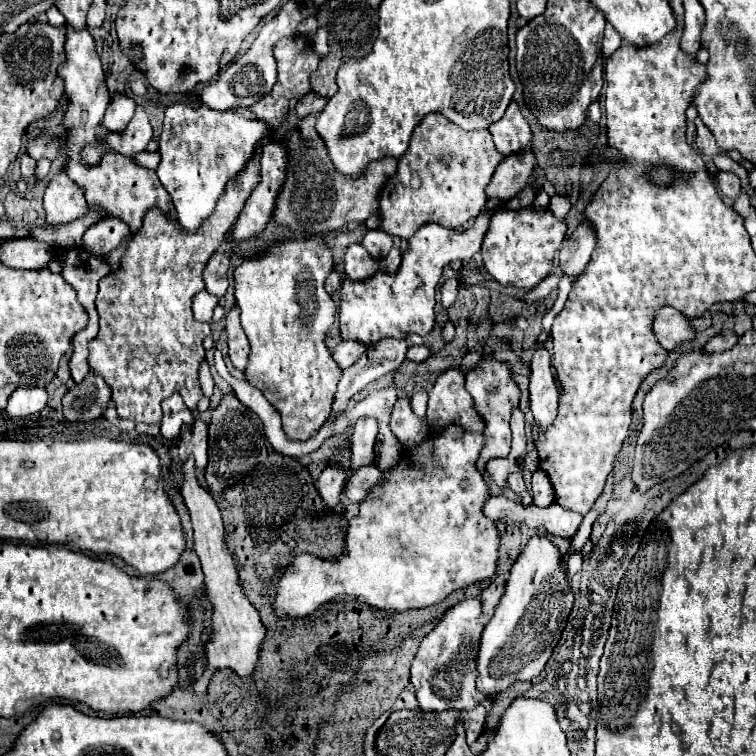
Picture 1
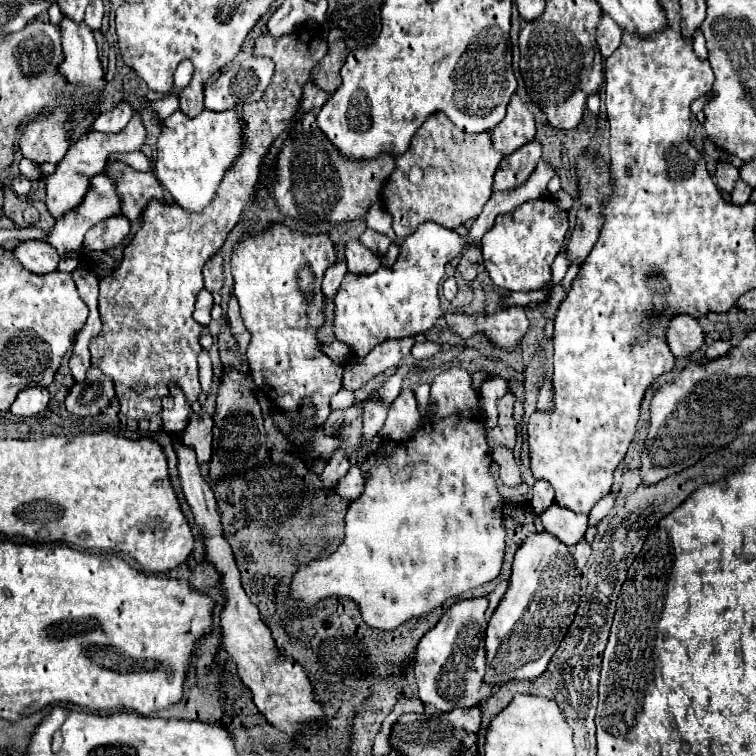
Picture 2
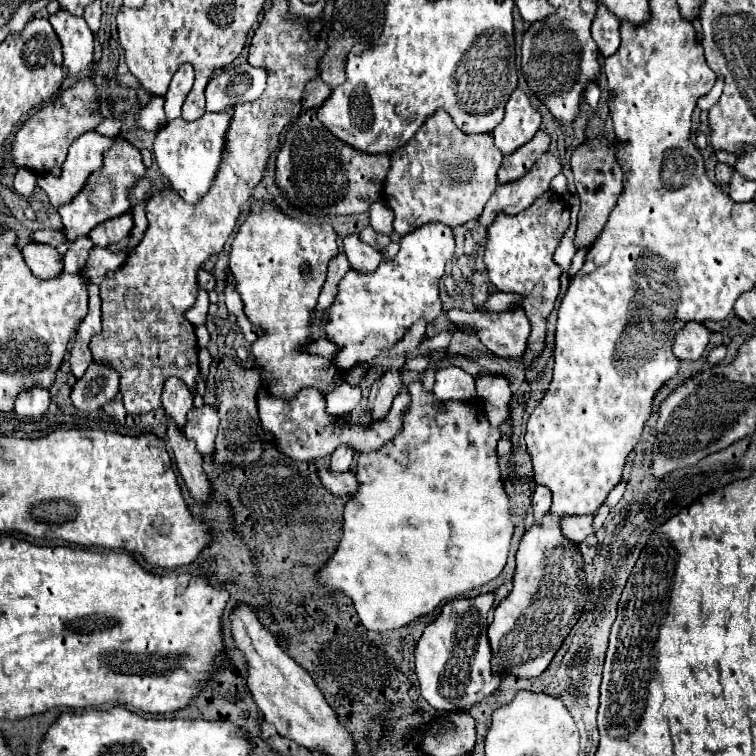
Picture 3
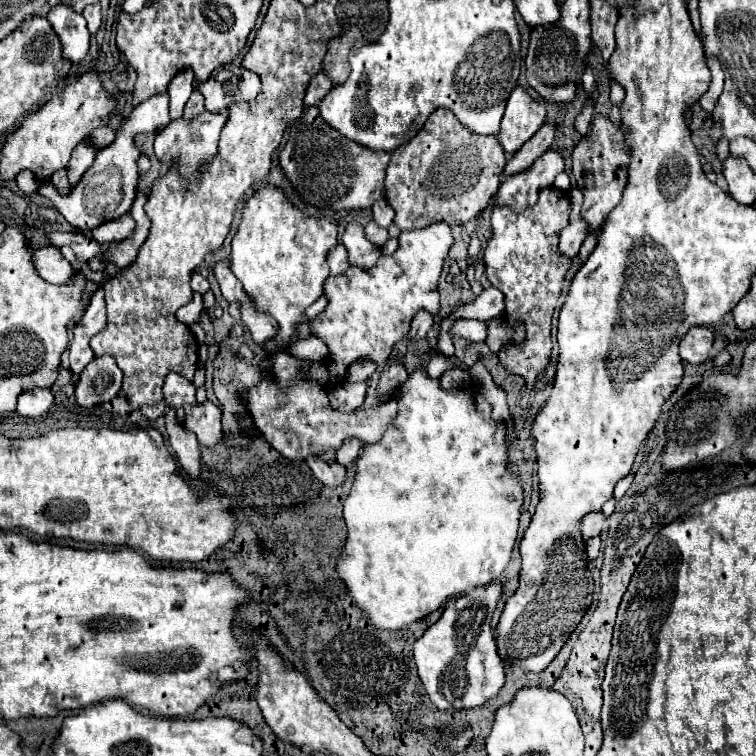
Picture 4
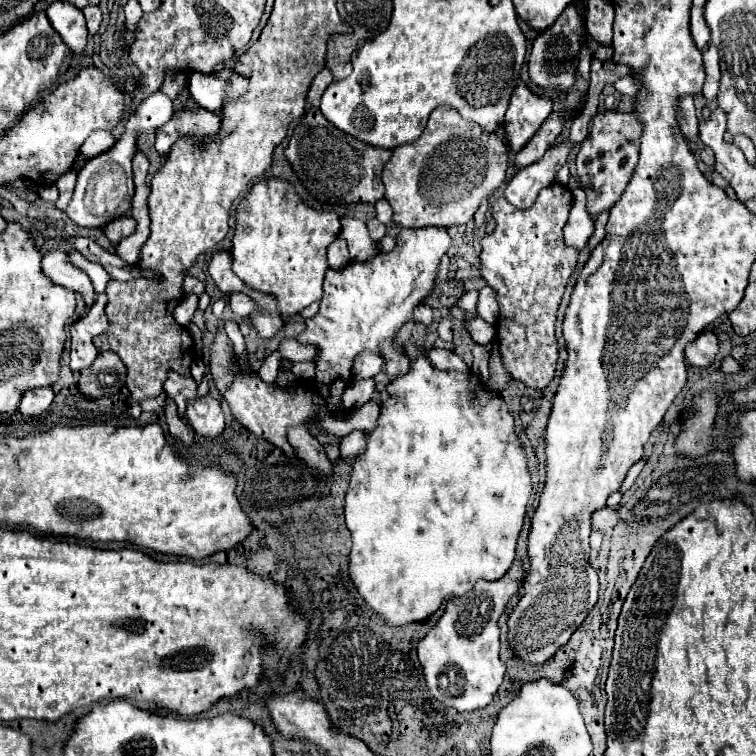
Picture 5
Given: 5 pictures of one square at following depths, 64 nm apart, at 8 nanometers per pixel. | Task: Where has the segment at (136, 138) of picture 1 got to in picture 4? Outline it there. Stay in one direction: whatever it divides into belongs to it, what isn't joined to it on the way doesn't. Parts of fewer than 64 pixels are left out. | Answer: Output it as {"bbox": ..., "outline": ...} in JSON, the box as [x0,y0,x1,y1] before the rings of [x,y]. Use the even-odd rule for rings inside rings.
{"bbox":[66,136,98,190],"outline":[[[86,136],[86,140],[80,140],[80,144],[76,144],[76,148],[72,150],[68,168],[66,168],[70,190],[80,182],[80,176],[84,176],[84,172],[90,168],[96,152],[98,152],[98,148],[94,148],[94,144],[88,136]]]}

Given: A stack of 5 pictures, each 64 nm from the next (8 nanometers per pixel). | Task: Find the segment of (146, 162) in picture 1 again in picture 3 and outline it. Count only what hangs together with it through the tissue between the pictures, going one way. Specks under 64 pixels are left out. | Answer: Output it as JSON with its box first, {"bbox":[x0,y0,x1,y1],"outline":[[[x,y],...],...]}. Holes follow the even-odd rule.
{"bbox":[58,140,146,254],"outline":[[[122,140],[104,152],[104,166],[94,172],[90,178],[88,178],[88,184],[84,186],[84,190],[70,202],[70,204],[64,204],[58,214],[62,216],[62,224],[64,224],[64,242],[58,244],[58,252],[60,254],[66,254],[66,250],[80,238],[80,236],[86,236],[94,226],[110,220],[110,218],[116,218],[124,212],[128,212],[130,208],[130,202],[126,198],[126,192],[128,188],[140,178],[144,176],[146,172],[146,166],[142,162],[142,156],[140,156],[140,150],[134,148],[132,144],[124,144]]]}

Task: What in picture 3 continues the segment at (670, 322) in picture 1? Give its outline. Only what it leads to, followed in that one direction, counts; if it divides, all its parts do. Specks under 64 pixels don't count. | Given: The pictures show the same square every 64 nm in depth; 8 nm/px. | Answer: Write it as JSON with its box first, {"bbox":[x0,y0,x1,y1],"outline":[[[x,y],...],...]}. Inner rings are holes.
{"bbox":[672,322,710,360],"outline":[[[688,322],[684,328],[676,334],[672,352],[680,360],[698,360],[708,344],[710,332],[700,322]]]}

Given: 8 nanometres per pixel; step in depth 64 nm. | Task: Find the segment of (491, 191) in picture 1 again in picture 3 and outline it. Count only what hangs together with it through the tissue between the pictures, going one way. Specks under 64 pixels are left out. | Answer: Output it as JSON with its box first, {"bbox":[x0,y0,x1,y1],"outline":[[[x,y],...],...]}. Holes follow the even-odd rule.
{"bbox":[498,132,550,184],"outline":[[[538,132],[536,138],[524,144],[524,148],[518,148],[516,152],[504,156],[498,172],[498,184],[520,180],[532,168],[532,164],[536,164],[536,160],[548,150],[548,144],[550,144],[550,138],[544,132]]]}

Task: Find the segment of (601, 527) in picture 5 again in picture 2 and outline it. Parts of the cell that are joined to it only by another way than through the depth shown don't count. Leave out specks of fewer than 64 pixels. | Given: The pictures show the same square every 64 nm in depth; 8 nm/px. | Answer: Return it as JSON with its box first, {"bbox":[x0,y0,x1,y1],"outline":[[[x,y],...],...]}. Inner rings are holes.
{"bbox":[512,504,588,544],"outline":[[[552,504],[550,508],[542,510],[540,514],[536,514],[532,506],[512,506],[512,512],[516,512],[516,514],[528,512],[528,514],[532,514],[534,520],[538,516],[538,520],[544,526],[544,530],[552,532],[564,544],[580,542],[584,538],[584,532],[586,532],[588,514],[574,514],[572,510],[560,508],[558,504]]]}

